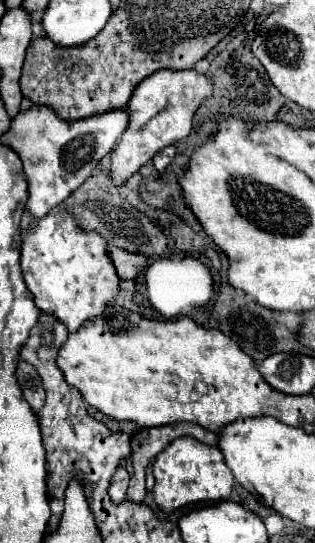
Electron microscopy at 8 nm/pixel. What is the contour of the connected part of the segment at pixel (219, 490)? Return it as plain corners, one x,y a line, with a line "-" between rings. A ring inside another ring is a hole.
181,436
173,440
157,456
153,464
153,474
155,474
155,488
153,488
155,502
167,514
193,502
227,500
235,484
235,478
227,468
221,450
217,446
207,446
191,436

